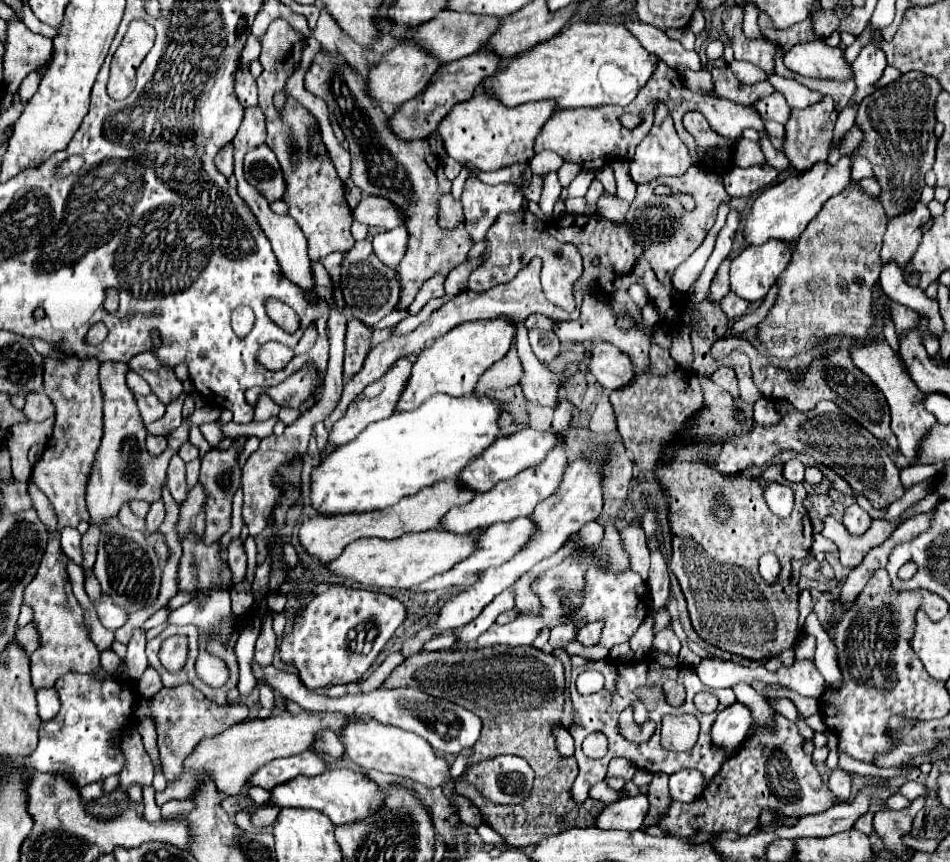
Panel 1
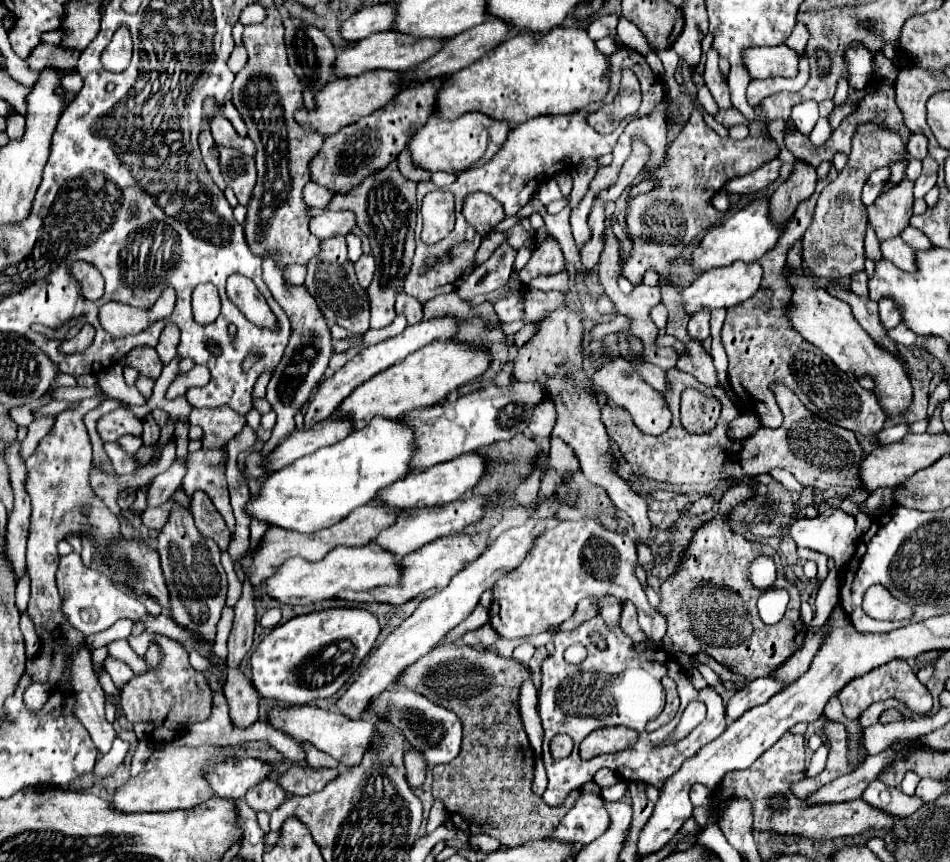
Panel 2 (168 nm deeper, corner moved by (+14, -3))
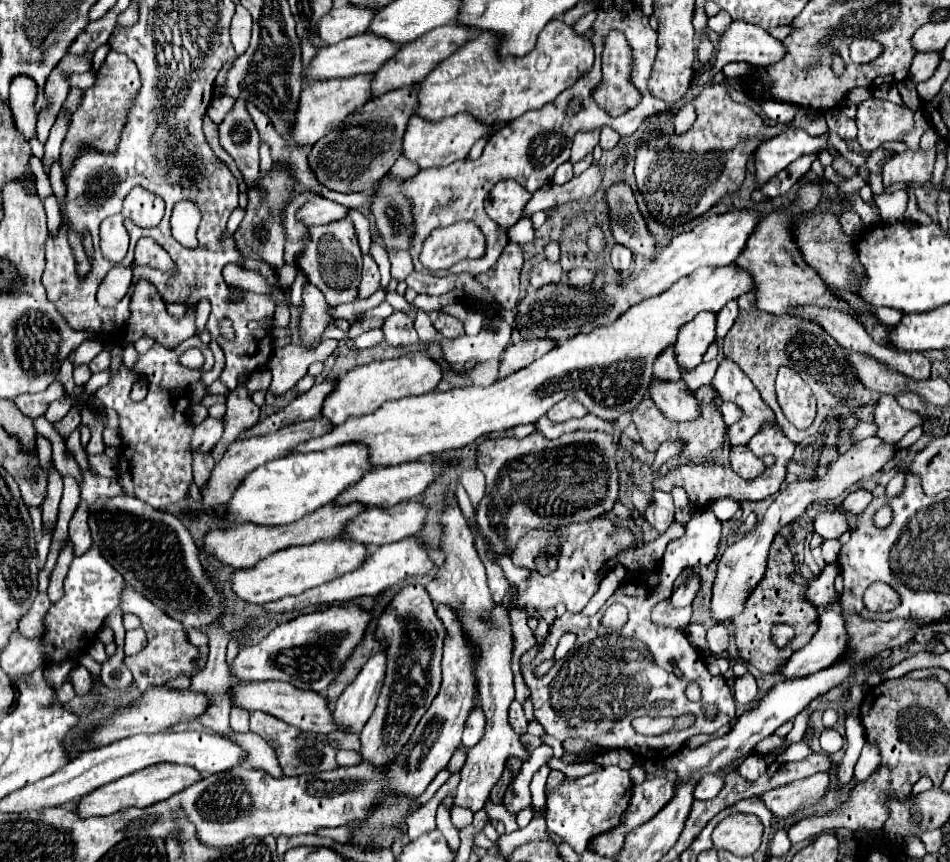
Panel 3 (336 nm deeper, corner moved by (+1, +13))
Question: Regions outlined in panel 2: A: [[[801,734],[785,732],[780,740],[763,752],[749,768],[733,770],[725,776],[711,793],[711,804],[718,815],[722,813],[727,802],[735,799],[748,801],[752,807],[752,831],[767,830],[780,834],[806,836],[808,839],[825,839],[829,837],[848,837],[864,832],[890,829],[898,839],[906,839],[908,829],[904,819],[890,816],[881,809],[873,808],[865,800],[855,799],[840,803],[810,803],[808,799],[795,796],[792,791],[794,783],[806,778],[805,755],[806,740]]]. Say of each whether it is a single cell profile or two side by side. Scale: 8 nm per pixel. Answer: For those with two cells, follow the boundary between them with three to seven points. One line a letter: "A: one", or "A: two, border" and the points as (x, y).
A: one

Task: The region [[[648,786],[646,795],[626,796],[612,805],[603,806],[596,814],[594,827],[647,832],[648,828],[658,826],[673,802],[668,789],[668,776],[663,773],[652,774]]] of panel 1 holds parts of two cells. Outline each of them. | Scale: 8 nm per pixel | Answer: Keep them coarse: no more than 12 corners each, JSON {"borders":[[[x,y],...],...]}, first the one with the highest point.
{"borders":[[[652,774],[642,832],[658,826],[671,802],[668,776]],[[645,794],[626,796],[596,814],[594,827],[640,830]]]}

